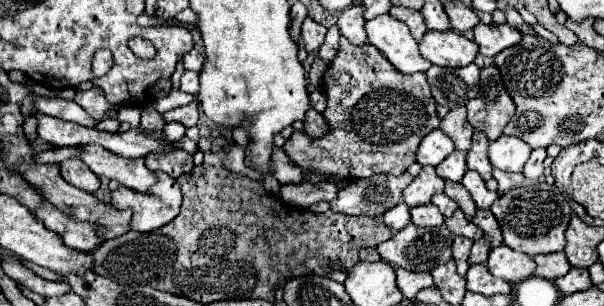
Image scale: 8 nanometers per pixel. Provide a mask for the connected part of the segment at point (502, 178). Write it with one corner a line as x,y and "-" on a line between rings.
493,168
493,178
499,182
499,188
497,188
499,196
501,196
503,192
511,190
511,188
517,188
517,186
525,180
523,174
509,174
509,172
503,172
503,170
499,170
499,168

